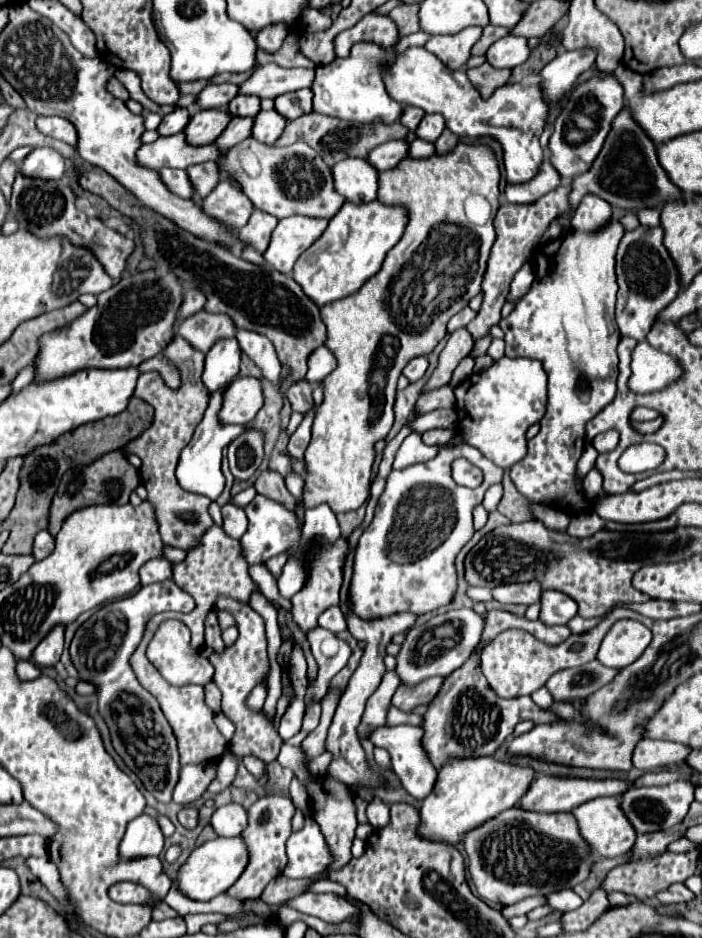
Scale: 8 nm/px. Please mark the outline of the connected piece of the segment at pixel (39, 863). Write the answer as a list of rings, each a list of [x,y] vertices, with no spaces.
[[[31,856],[31,858],[27,858],[25,862],[27,862],[29,870],[47,886],[47,890],[67,908],[67,912],[73,914],[73,908],[69,906],[69,902],[65,902],[65,888],[63,888],[61,880],[59,880],[57,866],[55,866],[53,862],[49,862],[49,858],[45,858],[45,856],[43,856],[43,858]]]

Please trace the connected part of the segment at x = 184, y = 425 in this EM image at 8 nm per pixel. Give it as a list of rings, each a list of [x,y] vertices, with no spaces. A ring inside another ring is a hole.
[[[179,334],[173,336],[173,340],[165,346],[161,356],[177,366],[177,370],[181,374],[181,386],[175,390],[169,388],[159,372],[145,372],[139,376],[134,394],[155,408],[155,420],[147,430],[143,430],[143,434],[129,440],[123,446],[123,450],[125,450],[125,454],[137,454],[143,462],[141,470],[139,470],[141,484],[147,488],[147,492],[149,492],[147,500],[153,504],[153,510],[157,512],[157,524],[159,524],[159,534],[161,534],[163,542],[169,546],[181,548],[181,550],[189,550],[197,544],[197,538],[213,524],[211,516],[207,512],[207,506],[211,500],[205,496],[199,496],[199,494],[185,492],[177,484],[177,478],[175,478],[175,466],[177,466],[181,448],[185,448],[189,444],[189,438],[193,436],[193,430],[201,422],[201,418],[207,410],[207,402],[209,402],[209,392],[201,382],[205,356],[199,354]],[[181,514],[193,514],[193,518],[183,520]]]

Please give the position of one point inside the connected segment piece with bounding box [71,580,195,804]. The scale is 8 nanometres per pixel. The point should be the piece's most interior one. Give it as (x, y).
(101, 648)

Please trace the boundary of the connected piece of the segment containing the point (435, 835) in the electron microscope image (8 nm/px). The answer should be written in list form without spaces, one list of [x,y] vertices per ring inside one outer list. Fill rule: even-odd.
[[[491,756],[453,760],[439,770],[433,792],[421,804],[421,822],[417,826],[417,834],[421,834],[421,838],[425,840],[457,846],[461,844],[461,836],[465,836],[469,830],[475,830],[489,818],[495,818],[497,814],[513,808],[519,802],[521,794],[527,792],[533,778],[533,770],[503,764]]]

